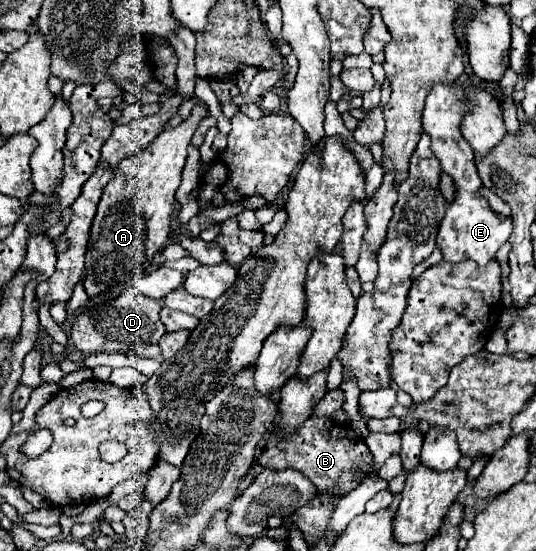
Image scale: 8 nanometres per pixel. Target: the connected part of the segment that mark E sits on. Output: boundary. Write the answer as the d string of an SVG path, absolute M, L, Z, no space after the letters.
M437 84L427 96L425 110L423 110L423 132L431 138L431 150L437 156L441 170L453 178L455 184L455 200L449 204L437 234L437 246L443 252L445 262L463 262L473 260L485 266L489 260L495 258L501 244L505 244L511 236L511 218L505 218L493 212L487 200L479 194L481 180L475 168L475 154L469 142L461 136L461 116L467 108L467 92L453 84Z

